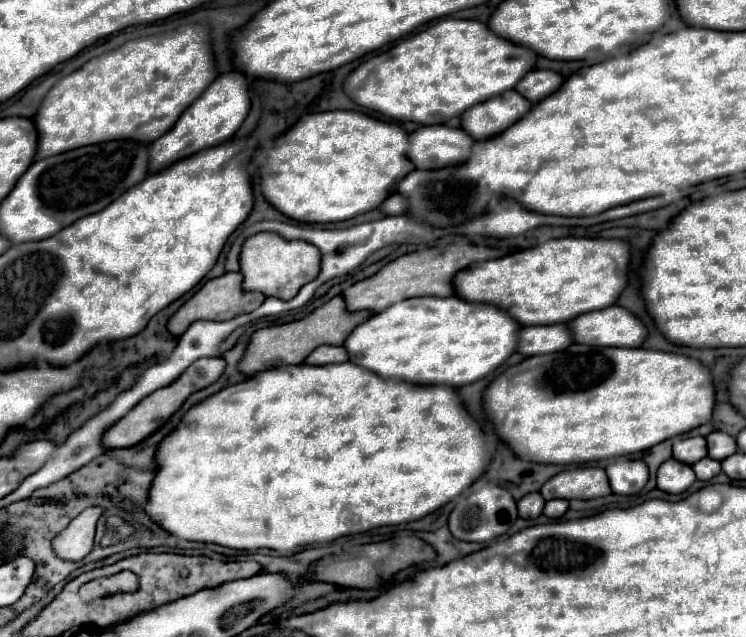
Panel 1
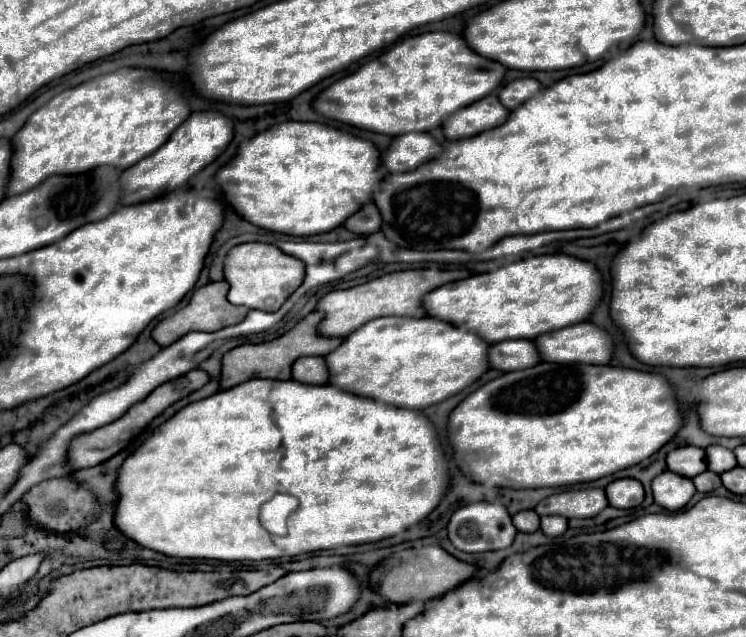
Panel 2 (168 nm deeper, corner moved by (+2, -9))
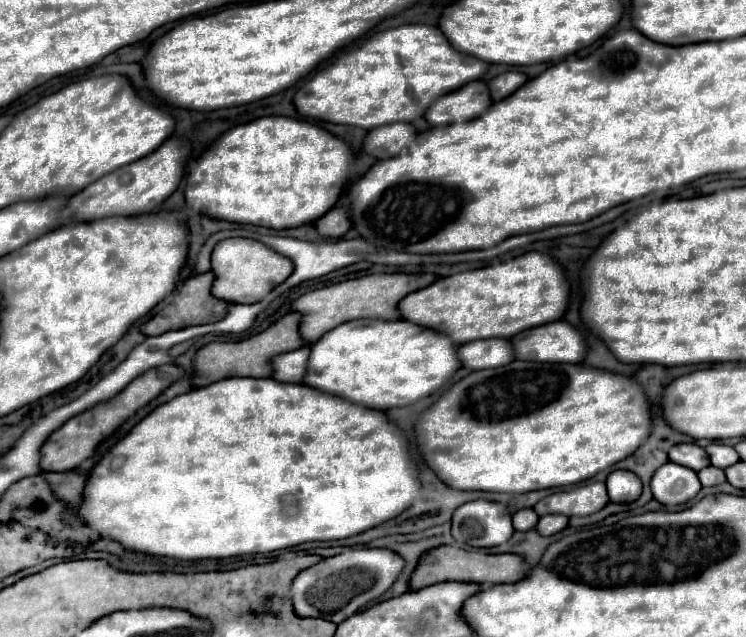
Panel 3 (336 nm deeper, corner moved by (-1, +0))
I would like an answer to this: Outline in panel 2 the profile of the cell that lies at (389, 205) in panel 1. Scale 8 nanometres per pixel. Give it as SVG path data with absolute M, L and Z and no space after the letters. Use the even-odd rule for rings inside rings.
M368 202L354 216L350 216L344 226L354 234L374 234L380 230L380 210L376 210L376 206Z

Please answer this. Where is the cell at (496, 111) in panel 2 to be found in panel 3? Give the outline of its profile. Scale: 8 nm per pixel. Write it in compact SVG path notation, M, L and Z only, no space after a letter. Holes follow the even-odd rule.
M471 81L471 85L463 85L463 89L455 89L455 93L445 93L445 97L435 101L423 117L431 125L449 125L457 121L471 121L485 113L489 105L491 99L487 85L483 81Z

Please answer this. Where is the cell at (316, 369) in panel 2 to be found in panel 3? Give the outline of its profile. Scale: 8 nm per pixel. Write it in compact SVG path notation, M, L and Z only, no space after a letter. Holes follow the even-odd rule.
M301 347L301 349L289 351L289 353L275 355L271 359L271 367L273 367L271 377L281 383L303 383L309 351L311 351L309 347Z

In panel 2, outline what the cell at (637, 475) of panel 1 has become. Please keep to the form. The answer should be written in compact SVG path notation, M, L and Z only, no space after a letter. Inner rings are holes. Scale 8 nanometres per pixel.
M620 478L606 486L606 496L614 508L636 508L644 500L644 488L636 478Z

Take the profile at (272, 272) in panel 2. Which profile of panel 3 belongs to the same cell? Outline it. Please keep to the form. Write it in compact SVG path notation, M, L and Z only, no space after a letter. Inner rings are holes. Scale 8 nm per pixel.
M237 237L237 239L219 241L215 245L211 253L211 271L215 273L211 293L217 299L229 301L229 303L257 303L275 285L283 283L293 273L293 263L259 241Z

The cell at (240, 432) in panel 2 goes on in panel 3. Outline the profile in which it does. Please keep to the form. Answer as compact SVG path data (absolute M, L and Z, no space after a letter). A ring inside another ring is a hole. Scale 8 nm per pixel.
M233 377L211 383L207 387L191 389L185 395L179 395L159 407L155 407L145 419L141 419L125 437L121 437L89 471L83 489L83 503L77 511L77 517L97 531L101 537L109 541L117 541L127 551L135 553L151 553L157 557L175 557L183 561L197 561L197 559L227 559L237 555L249 553L269 553L277 549L295 547L307 541L335 541L345 539L357 533L363 533L371 527L377 527L407 507L411 507L421 493L421 483L417 477L417 469L409 457L409 445L403 433L379 411L363 409L359 405L347 403L335 395L327 395L323 391L293 385L293 383L279 383L275 379L251 379L251 377ZM285 495L293 495L297 499L297 513L285 515L283 505L279 499Z

